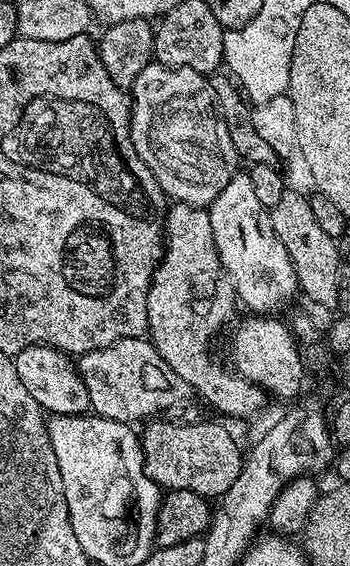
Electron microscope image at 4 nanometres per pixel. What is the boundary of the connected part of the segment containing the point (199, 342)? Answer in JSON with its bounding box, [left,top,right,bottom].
[147,204,268,419]

